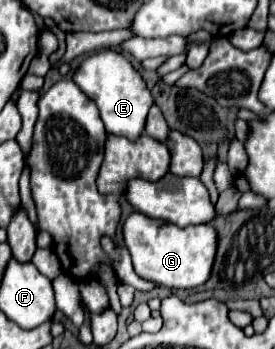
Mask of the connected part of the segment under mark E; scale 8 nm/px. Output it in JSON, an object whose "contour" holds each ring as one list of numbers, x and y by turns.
{"contour":[[101,50,97,54,91,54,81,64,81,68,73,72,73,80,97,104,101,120,109,134,137,140,145,132,145,120,147,120,149,108,153,106,153,98,141,74,119,52]]}

